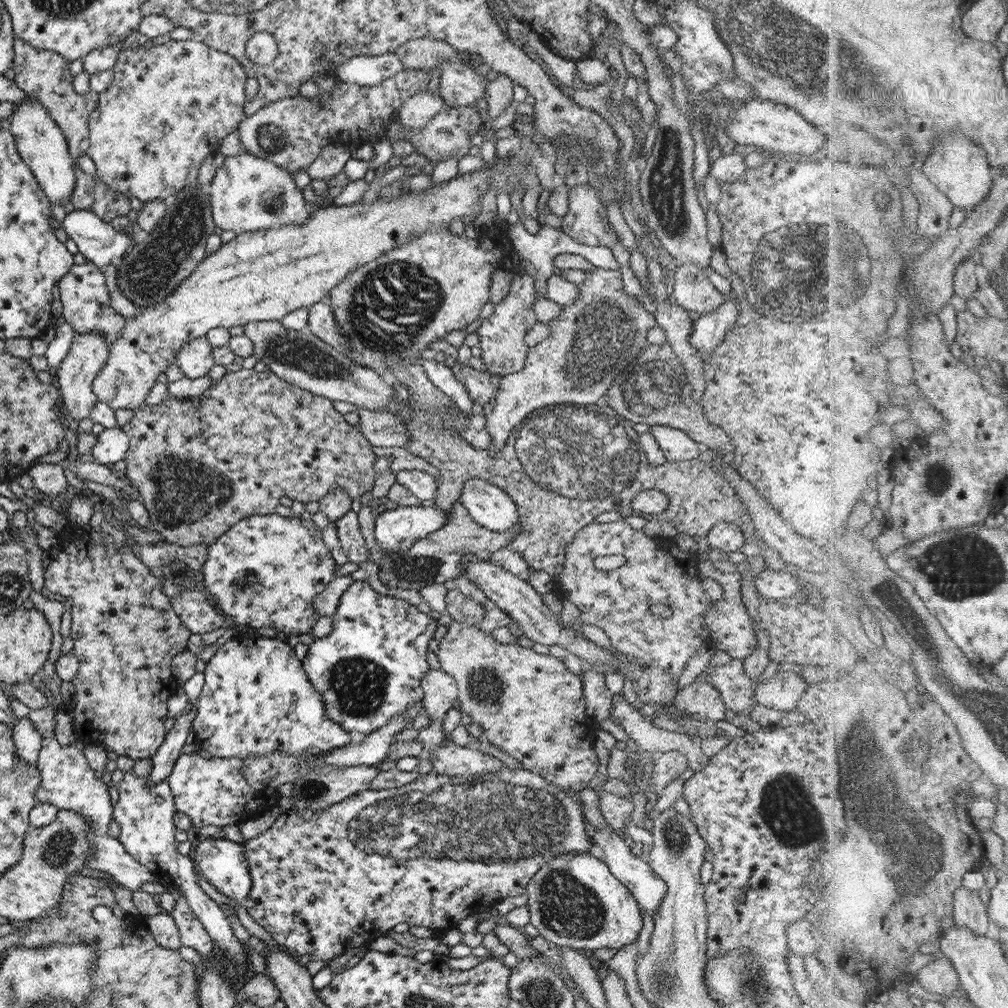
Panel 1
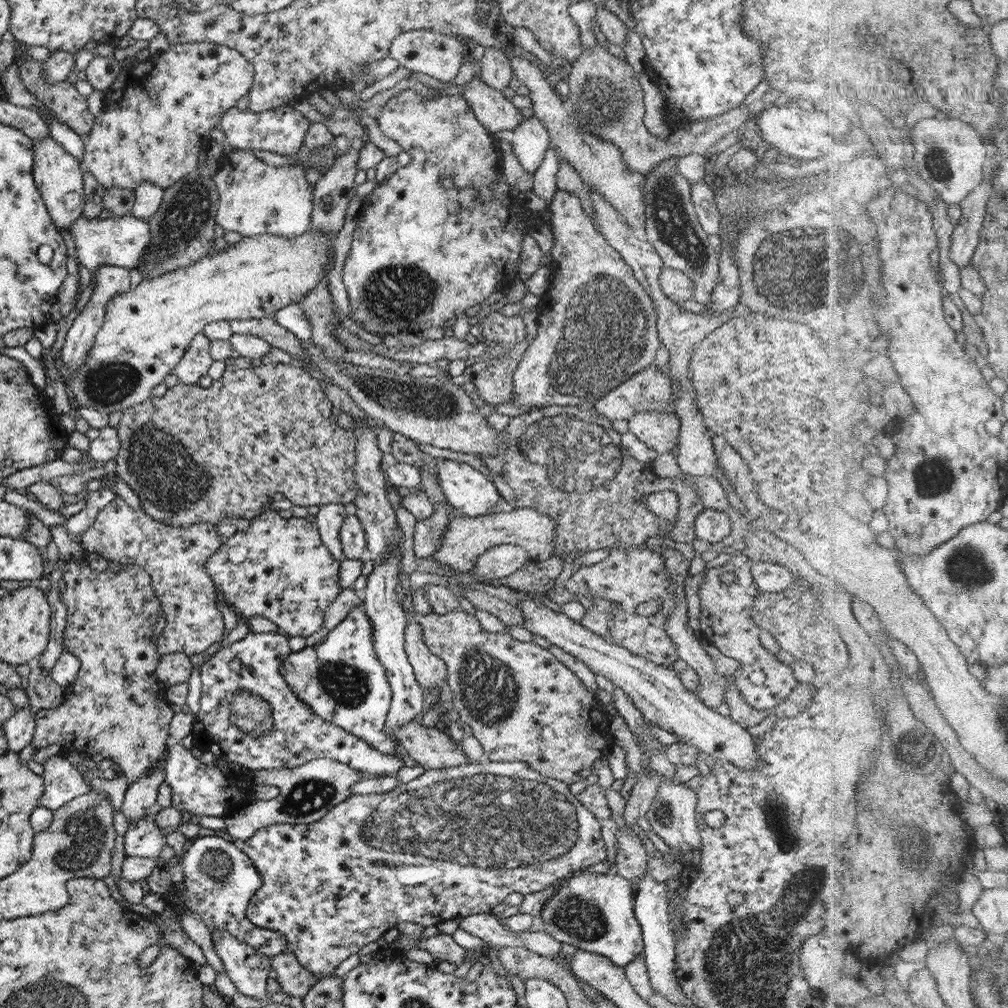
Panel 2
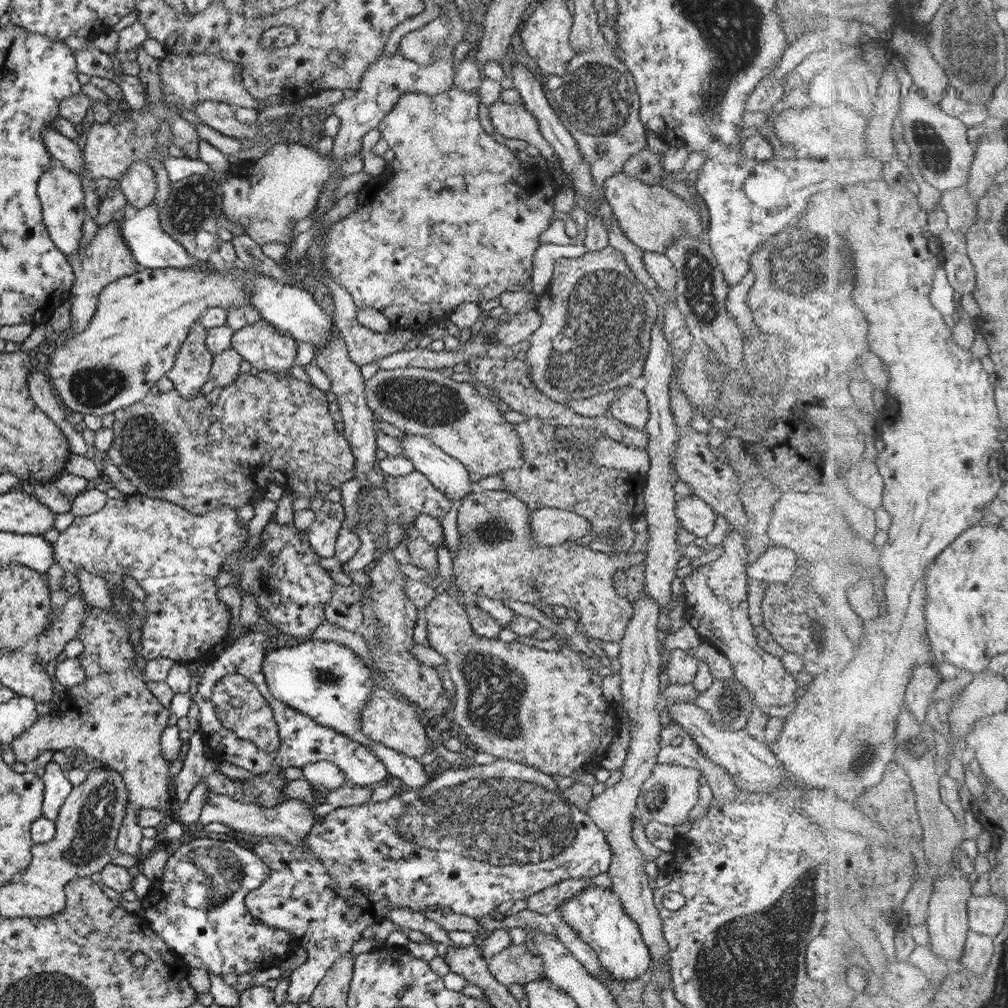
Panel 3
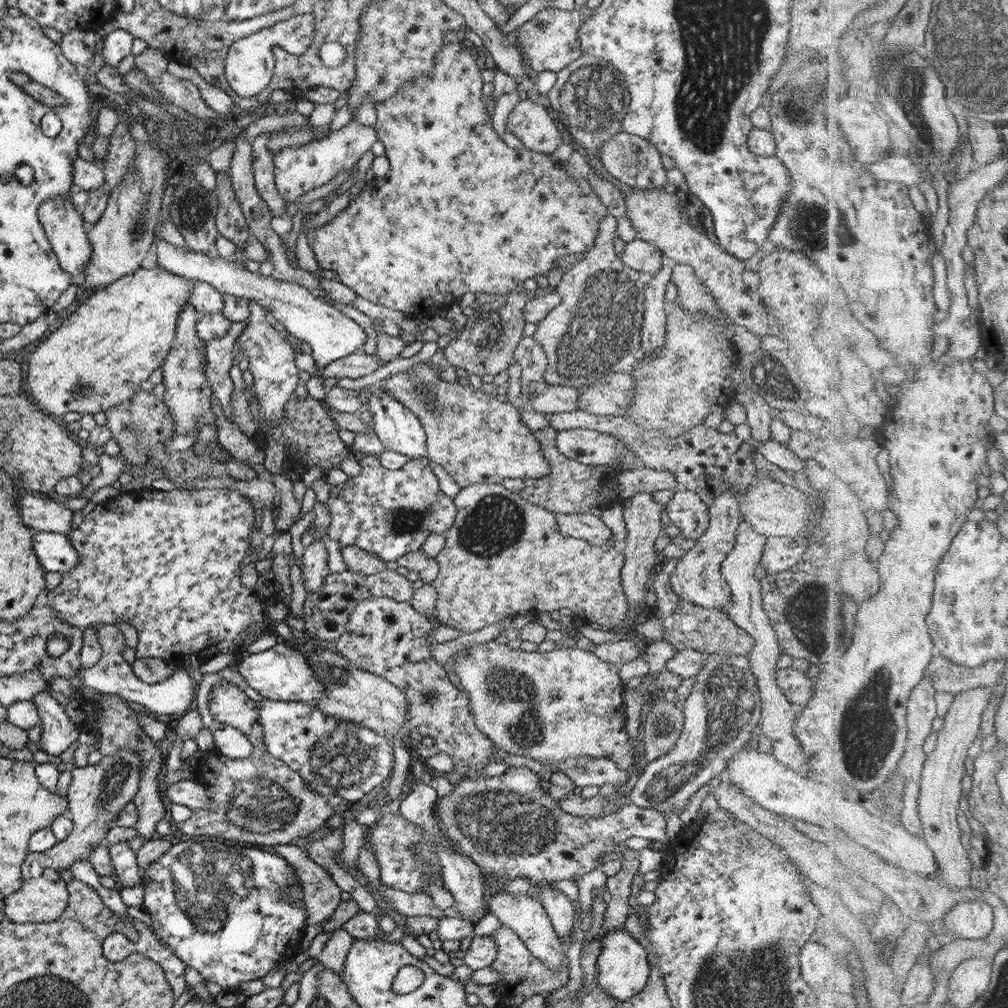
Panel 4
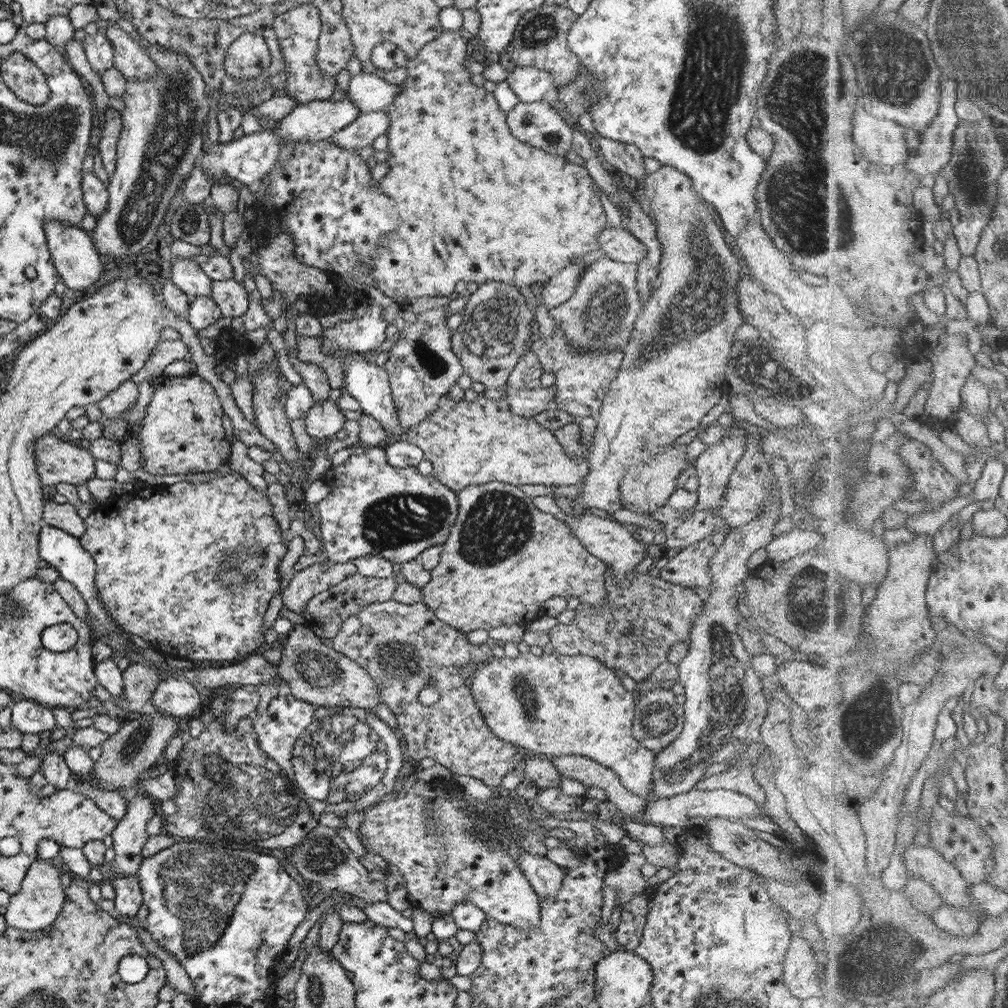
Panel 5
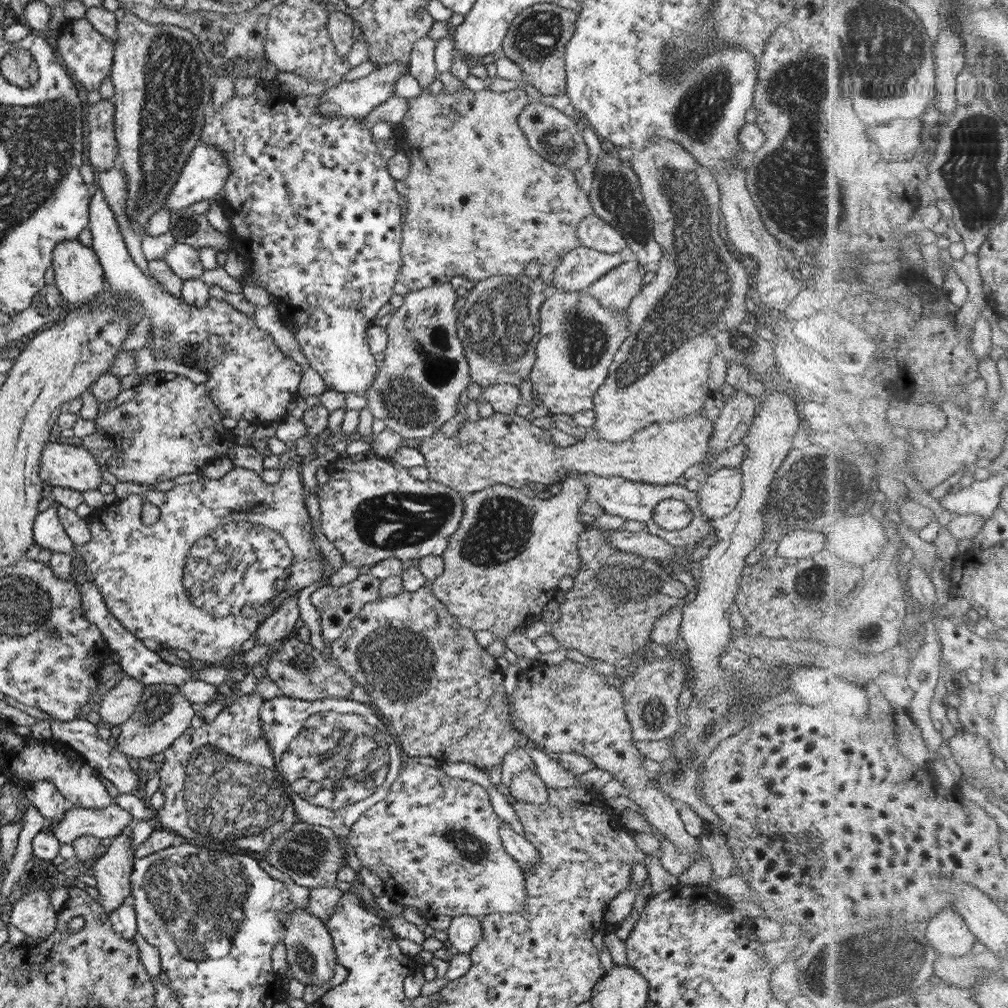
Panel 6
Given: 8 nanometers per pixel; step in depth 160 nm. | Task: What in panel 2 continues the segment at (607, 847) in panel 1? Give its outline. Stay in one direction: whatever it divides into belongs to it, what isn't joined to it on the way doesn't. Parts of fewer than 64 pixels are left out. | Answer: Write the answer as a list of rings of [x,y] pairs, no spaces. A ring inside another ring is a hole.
[[[643,873],[640,880],[636,882],[632,893],[632,905],[634,917],[640,926],[643,943],[643,958],[648,974],[650,986],[655,994],[666,998],[673,1004],[685,1004],[687,999],[677,985],[674,972],[674,936],[671,926],[671,916],[668,914],[668,902],[666,898],[665,885],[656,882],[648,873]]]

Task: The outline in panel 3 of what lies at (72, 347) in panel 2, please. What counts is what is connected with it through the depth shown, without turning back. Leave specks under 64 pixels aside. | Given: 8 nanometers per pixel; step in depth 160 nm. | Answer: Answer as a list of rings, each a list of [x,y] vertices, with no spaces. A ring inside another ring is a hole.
[[[123,219],[97,226],[98,230],[95,232],[93,240],[84,246],[83,253],[76,253],[67,258],[67,263],[71,267],[73,277],[75,277],[66,298],[70,304],[71,334],[83,331],[85,326],[90,323],[96,309],[99,293],[104,286],[137,272],[137,263],[131,257],[125,241],[121,237],[121,222]]]

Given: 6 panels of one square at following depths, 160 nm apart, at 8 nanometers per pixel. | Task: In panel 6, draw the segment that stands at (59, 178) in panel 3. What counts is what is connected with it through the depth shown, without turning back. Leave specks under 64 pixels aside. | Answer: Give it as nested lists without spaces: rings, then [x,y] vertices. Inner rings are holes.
[[[77,239],[65,240],[61,244],[55,244],[52,250],[51,263],[53,267],[54,282],[56,289],[60,292],[65,304],[80,306],[93,303],[93,296],[103,291],[103,272],[93,249],[79,244]]]

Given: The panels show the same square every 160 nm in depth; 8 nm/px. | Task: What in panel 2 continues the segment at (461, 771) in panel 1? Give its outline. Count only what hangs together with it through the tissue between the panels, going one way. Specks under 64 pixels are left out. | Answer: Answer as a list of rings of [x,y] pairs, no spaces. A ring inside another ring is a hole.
[[[417,720],[399,725],[394,732],[394,740],[424,769],[461,766],[470,762],[460,746],[450,740],[444,728],[425,728]]]

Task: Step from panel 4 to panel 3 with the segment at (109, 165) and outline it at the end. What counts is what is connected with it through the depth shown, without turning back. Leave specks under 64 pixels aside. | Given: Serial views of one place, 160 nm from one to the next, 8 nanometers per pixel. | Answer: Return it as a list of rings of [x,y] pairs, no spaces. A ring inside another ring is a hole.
[[[136,160],[117,180],[129,209],[143,209],[150,205],[155,196],[155,173],[147,162]]]

